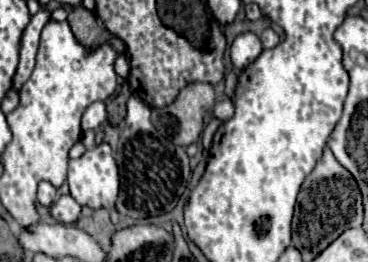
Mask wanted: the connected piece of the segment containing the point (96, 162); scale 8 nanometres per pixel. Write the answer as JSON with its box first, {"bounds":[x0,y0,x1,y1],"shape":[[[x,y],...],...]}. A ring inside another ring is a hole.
{"bounds":[68,142,120,210],"shape":[[[102,142],[94,146],[92,150],[86,150],[80,158],[70,160],[68,168],[68,186],[70,186],[70,196],[80,204],[88,208],[106,208],[112,210],[118,198],[120,190],[120,176],[118,176],[118,166],[112,156],[112,148],[108,142]]]}

